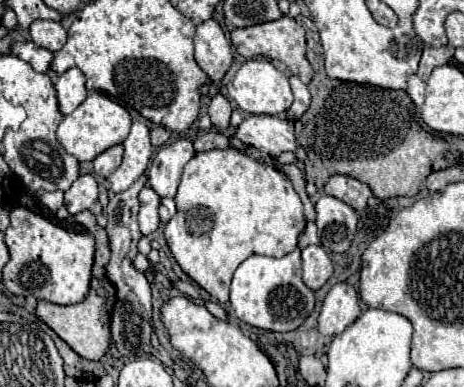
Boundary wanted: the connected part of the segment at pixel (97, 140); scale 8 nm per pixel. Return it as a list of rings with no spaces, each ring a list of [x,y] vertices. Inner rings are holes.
[[[90,92],[88,98],[72,114],[64,116],[56,130],[56,136],[68,154],[72,154],[78,162],[88,162],[94,160],[104,150],[108,150],[110,146],[122,144],[126,140],[126,134],[130,132],[130,122],[132,120],[126,108],[112,102],[100,92]]]

